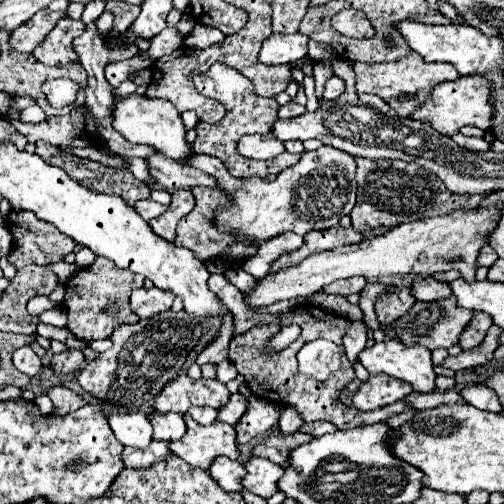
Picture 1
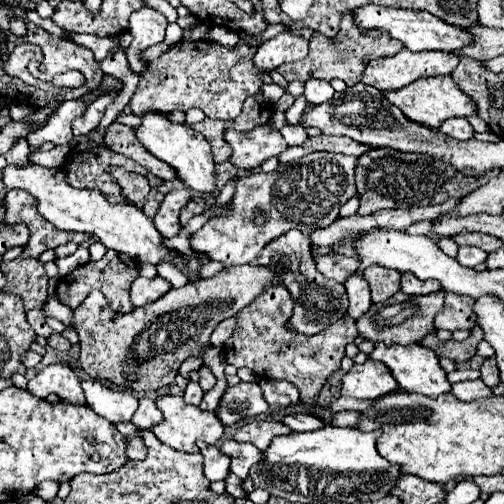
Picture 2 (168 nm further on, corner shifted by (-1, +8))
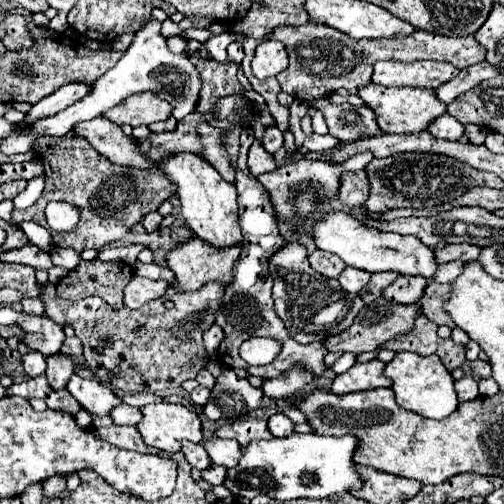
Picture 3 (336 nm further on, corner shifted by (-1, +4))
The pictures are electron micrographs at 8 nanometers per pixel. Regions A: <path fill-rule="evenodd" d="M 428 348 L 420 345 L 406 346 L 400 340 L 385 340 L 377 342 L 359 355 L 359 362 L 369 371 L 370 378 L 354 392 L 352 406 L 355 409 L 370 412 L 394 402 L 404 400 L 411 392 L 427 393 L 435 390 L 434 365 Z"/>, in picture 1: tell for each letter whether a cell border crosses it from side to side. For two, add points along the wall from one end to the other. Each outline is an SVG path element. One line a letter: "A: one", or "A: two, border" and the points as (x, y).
A: two, border (370, 375), (385, 374), (396, 377), (406, 381), (414, 391)

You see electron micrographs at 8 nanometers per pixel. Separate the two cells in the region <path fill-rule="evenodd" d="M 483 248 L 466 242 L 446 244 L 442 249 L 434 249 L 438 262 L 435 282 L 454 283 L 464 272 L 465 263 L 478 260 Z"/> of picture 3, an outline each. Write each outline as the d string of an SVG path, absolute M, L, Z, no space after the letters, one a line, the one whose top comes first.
M466 242L446 244L442 249L434 249L436 261L445 264L452 260L463 260L464 263L478 260L483 248Z
M452 260L445 264L439 264L434 280L439 283L454 283L454 280L464 272L464 268L463 260Z

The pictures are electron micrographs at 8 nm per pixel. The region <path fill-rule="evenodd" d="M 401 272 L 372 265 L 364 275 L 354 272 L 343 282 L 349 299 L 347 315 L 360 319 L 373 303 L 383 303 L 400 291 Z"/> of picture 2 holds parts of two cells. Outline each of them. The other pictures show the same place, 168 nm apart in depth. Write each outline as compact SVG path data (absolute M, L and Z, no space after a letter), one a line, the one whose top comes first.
M372 265L364 270L365 280L371 290L372 303L383 303L400 291L401 272Z
M354 272L343 282L349 299L347 315L353 319L360 319L368 308L373 304L371 301L371 290L368 281L358 272Z

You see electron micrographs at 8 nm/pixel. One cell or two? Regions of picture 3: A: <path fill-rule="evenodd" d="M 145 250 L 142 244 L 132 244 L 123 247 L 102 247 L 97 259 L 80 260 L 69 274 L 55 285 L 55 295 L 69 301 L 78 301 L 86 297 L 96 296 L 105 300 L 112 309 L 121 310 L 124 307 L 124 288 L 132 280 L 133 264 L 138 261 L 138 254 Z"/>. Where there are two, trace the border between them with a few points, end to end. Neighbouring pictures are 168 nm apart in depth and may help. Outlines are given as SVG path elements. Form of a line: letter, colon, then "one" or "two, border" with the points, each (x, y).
A: two, border (97, 259), (121, 260), (131, 266)

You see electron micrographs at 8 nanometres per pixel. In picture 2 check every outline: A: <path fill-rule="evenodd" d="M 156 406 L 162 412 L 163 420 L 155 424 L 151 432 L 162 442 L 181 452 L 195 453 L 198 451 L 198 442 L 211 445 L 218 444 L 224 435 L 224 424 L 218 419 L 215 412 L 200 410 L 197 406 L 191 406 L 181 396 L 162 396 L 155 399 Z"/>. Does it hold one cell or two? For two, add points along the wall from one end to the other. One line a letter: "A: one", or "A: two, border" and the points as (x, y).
A: one

